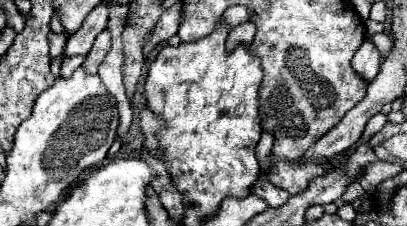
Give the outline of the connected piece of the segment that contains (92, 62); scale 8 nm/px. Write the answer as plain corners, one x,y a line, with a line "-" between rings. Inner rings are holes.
104,30
96,40
94,40
94,46
92,50
86,54
86,60
84,60
84,68
90,72
90,74
96,74
98,66
102,64
102,60
106,58
106,54
110,52
110,32

